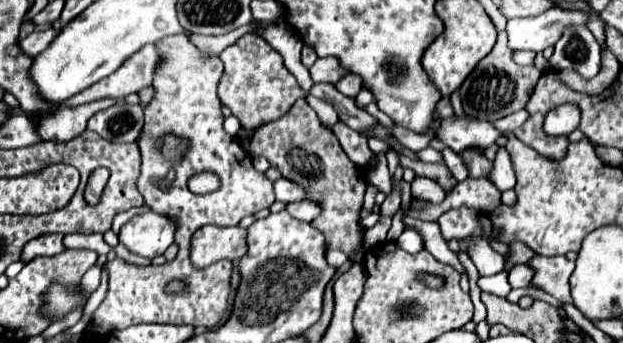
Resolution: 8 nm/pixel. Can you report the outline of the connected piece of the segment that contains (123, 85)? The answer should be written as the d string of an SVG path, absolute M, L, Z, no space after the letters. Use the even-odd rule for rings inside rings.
M153 44L141 48L141 52L135 52L125 64L107 76L105 80L99 80L97 84L89 86L85 92L79 92L71 96L60 106L77 108L81 104L93 102L93 100L103 100L103 98L113 98L113 100L123 100L127 94L133 94L141 90L143 86L151 84L153 78L153 60L157 60L157 54L153 52Z

